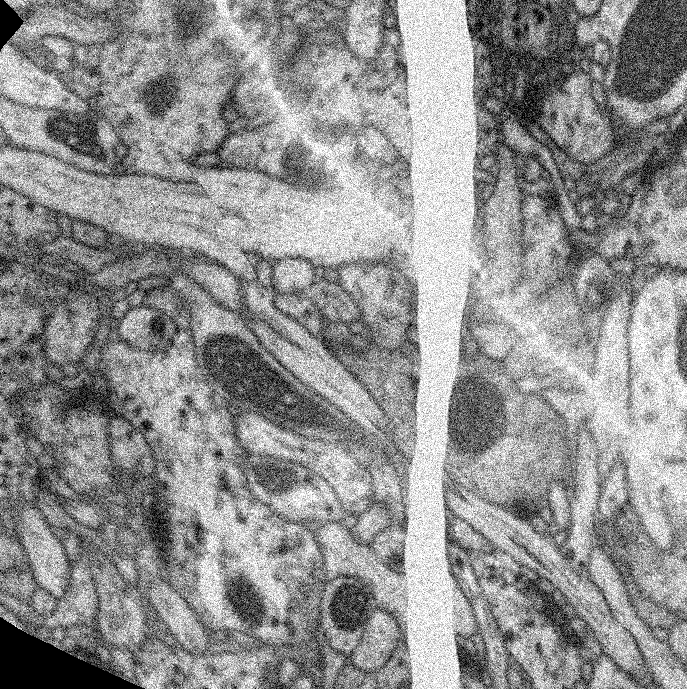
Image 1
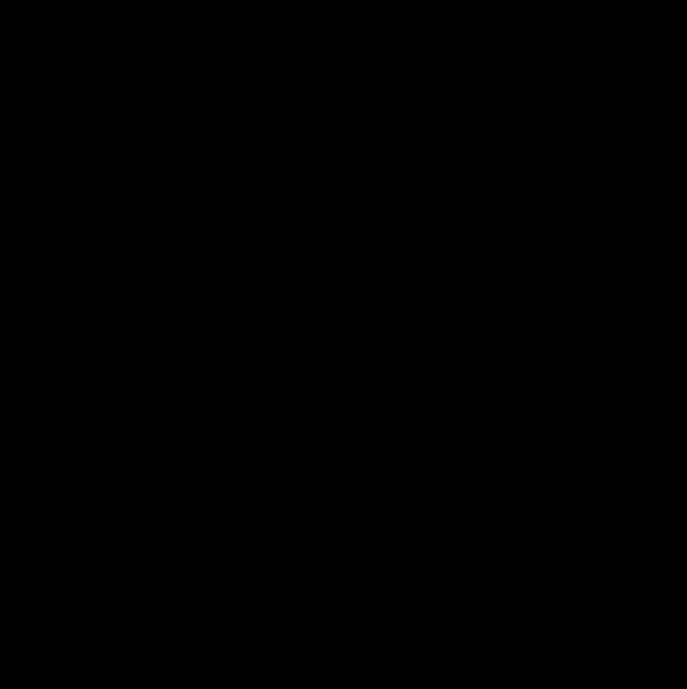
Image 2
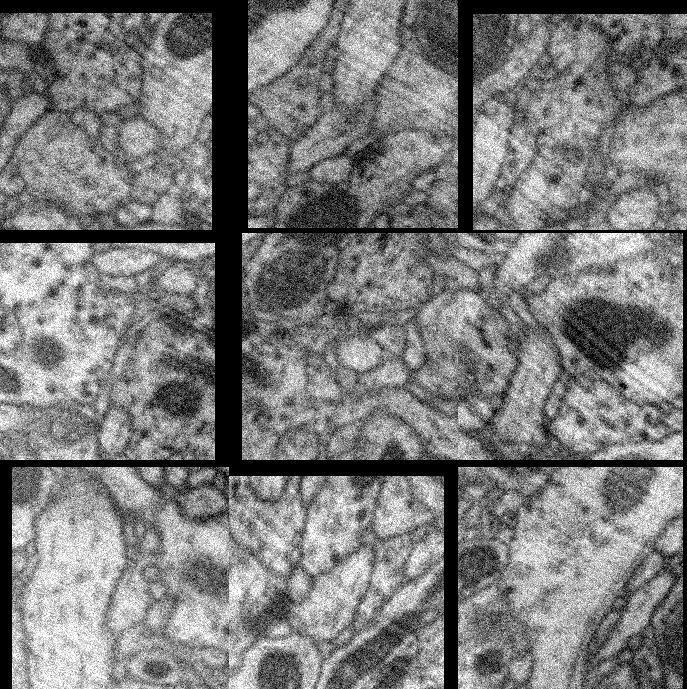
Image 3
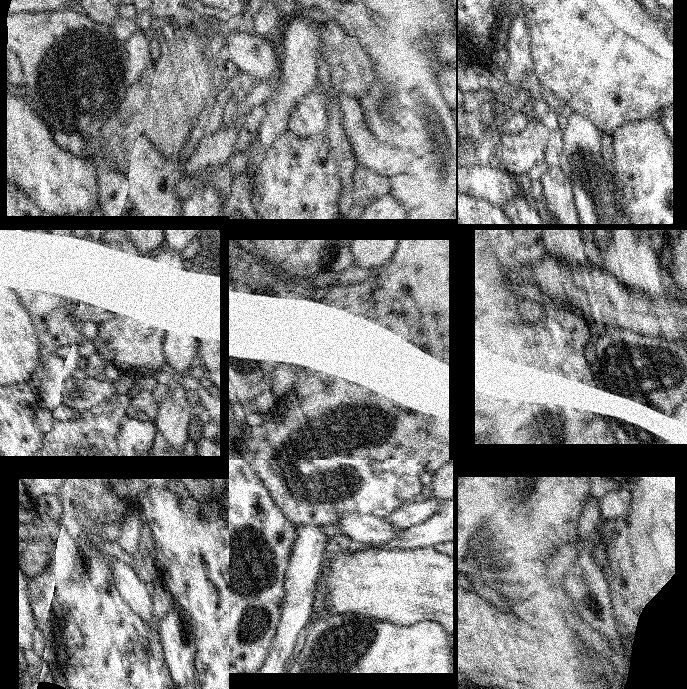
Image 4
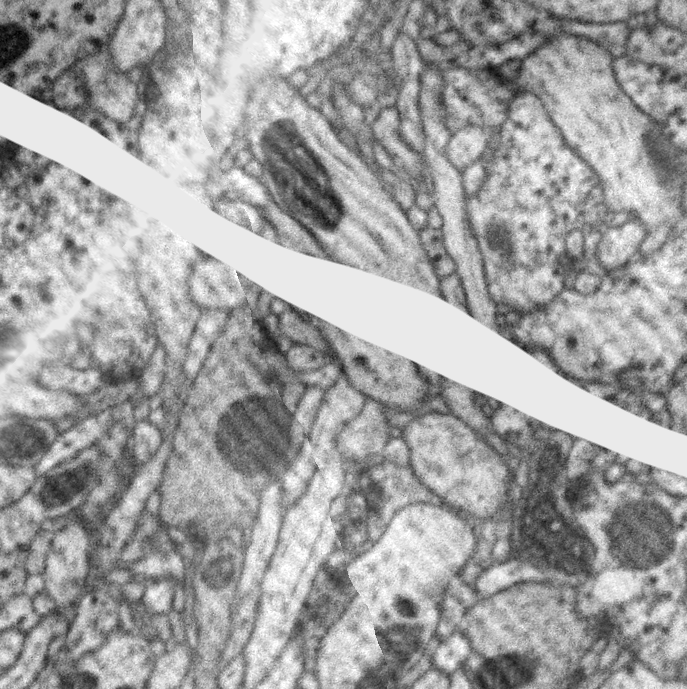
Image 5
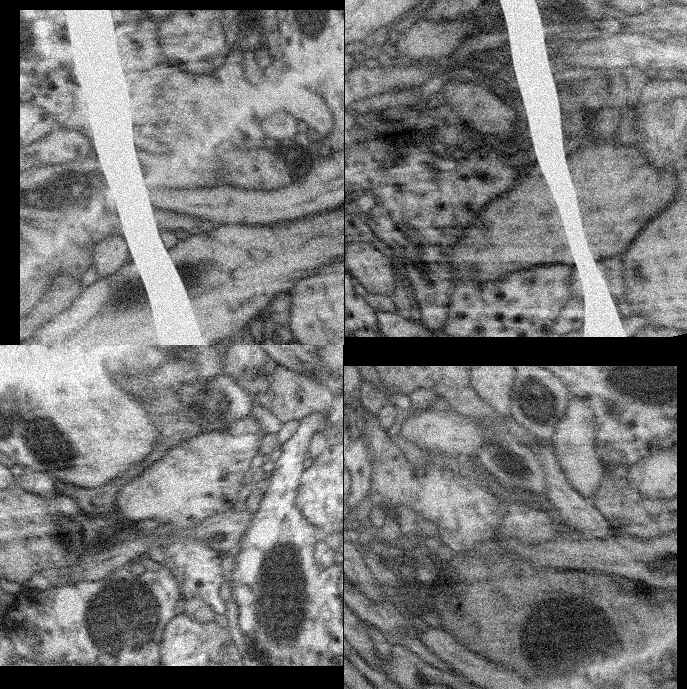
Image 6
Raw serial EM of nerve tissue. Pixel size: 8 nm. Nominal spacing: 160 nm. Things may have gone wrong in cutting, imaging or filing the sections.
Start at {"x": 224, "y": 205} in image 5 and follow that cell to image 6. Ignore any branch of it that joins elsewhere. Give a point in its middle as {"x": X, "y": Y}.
{"x": 110, "y": 255}

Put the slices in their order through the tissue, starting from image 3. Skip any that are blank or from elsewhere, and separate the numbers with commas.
3, 4, 1, 6, 5

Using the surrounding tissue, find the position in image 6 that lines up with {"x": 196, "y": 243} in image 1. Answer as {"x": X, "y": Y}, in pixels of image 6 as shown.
{"x": 284, "y": 229}

